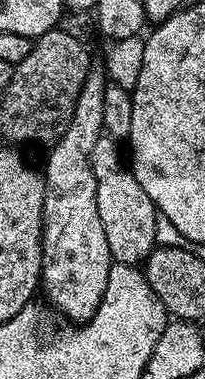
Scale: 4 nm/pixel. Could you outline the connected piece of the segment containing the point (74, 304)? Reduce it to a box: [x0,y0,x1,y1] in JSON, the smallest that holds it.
[40,69,114,324]

